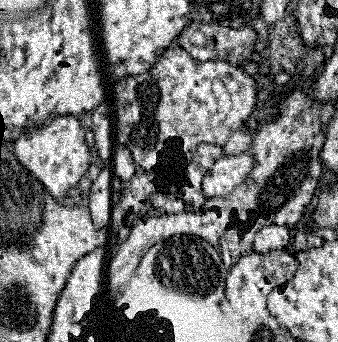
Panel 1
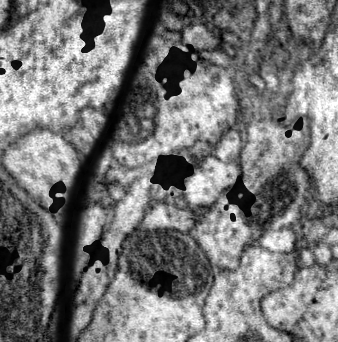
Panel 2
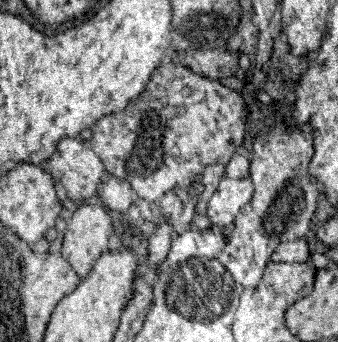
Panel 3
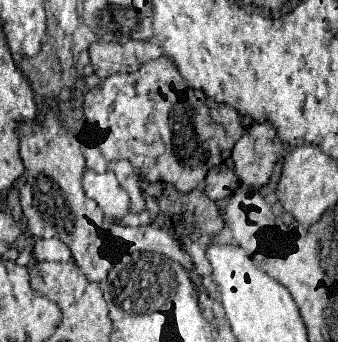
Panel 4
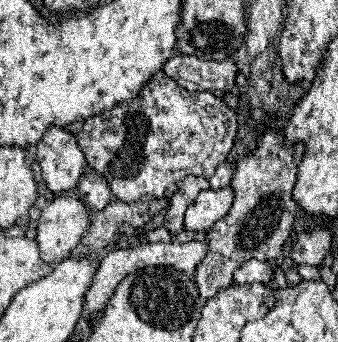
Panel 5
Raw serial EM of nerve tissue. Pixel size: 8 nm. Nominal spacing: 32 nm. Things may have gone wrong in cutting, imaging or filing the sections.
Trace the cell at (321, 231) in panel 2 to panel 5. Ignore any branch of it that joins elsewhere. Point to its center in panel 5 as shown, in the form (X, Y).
(311, 248)

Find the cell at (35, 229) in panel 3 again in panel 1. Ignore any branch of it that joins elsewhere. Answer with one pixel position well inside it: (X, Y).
(57, 155)

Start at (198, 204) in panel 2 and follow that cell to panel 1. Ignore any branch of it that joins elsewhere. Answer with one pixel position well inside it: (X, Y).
(229, 173)

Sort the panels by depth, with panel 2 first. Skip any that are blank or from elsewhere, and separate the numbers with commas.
2, 3, 4, 5, 1

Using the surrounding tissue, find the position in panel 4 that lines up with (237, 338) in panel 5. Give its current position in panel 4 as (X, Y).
(65, 316)

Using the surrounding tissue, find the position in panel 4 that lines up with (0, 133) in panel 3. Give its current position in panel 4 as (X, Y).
(332, 116)

